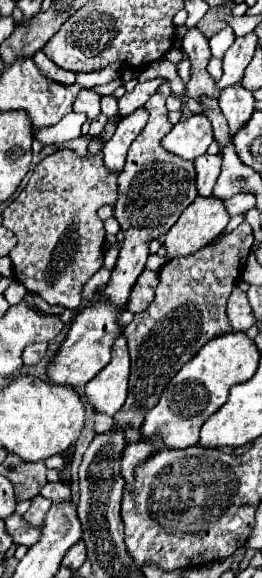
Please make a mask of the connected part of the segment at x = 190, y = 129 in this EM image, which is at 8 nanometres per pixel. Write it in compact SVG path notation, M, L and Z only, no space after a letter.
M192 115L174 125L174 129L162 139L162 147L170 153L178 153L180 157L194 161L206 153L212 141L214 137L210 119L204 115Z

